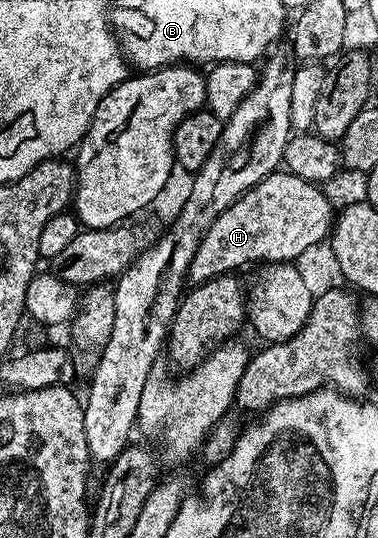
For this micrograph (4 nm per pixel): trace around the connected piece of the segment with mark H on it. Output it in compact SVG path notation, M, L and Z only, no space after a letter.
M286 171L271 173L255 184L210 225L194 252L187 271L188 282L192 286L203 285L249 263L291 263L308 247L326 240L333 228L335 207L320 189L318 184Z

